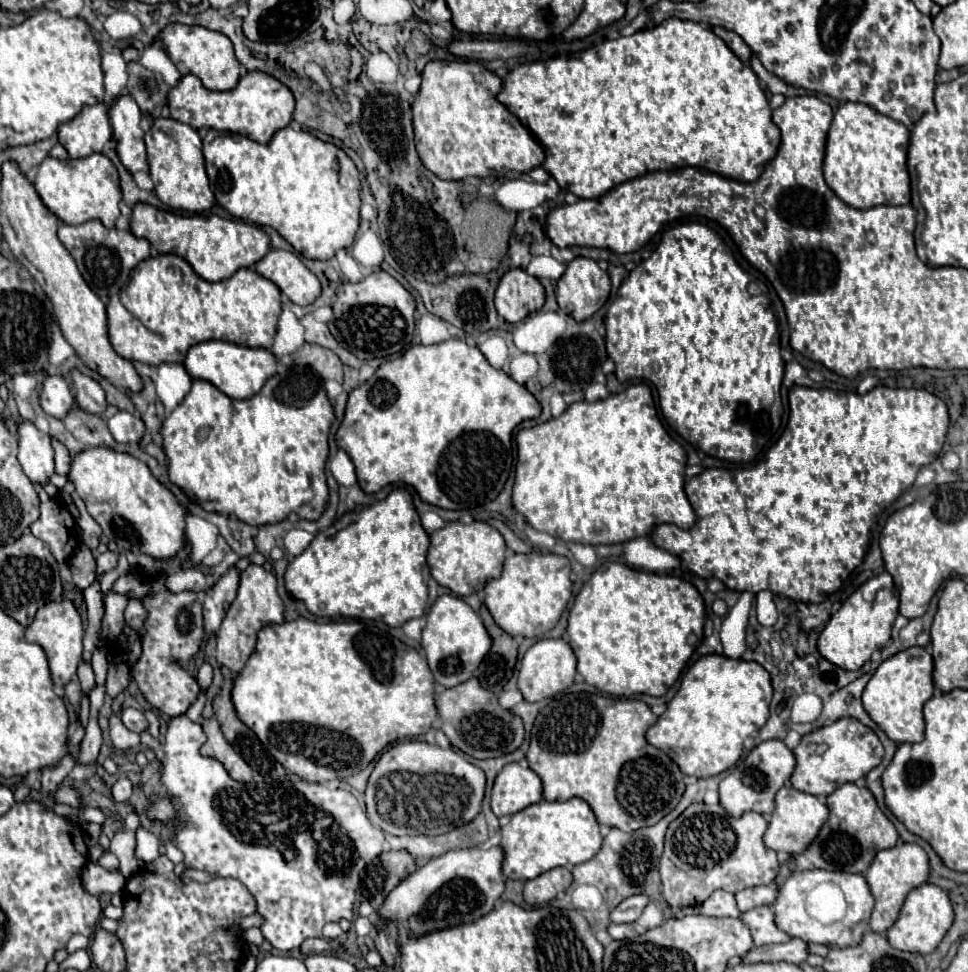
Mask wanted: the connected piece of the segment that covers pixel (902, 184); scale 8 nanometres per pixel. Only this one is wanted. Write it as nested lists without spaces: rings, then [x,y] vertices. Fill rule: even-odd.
[[[843,103],[833,117],[827,151],[825,151],[825,181],[835,195],[855,209],[869,209],[877,205],[909,205],[911,179],[907,171],[909,129],[875,111],[865,103]]]

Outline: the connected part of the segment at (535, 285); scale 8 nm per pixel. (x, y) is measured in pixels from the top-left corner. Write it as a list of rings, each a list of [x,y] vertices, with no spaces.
[[[511,269],[501,277],[495,293],[495,307],[507,323],[523,321],[529,313],[541,309],[543,303],[543,285],[523,269]]]

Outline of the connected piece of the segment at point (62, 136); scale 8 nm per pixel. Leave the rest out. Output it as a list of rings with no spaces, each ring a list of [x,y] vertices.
[[[97,103],[93,107],[85,107],[75,119],[61,123],[57,135],[71,159],[83,159],[93,153],[101,153],[103,145],[111,139],[107,105]]]

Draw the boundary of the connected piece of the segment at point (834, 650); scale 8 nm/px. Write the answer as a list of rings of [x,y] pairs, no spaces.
[[[883,571],[877,577],[871,577],[863,583],[843,605],[831,615],[827,627],[821,631],[817,647],[819,653],[835,663],[837,667],[845,667],[851,671],[861,669],[883,643],[891,639],[891,627],[899,613],[899,591],[893,585],[893,577]]]

